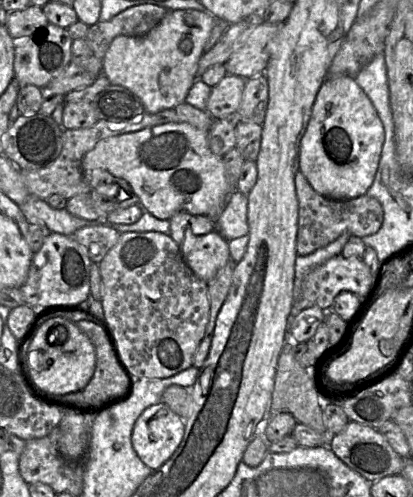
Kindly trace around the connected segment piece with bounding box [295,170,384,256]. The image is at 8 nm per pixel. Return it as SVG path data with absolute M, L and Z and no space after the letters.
M298 170L295 174L295 189L298 200L298 229L296 252L305 256L323 248L343 233L363 238L379 231L384 219L380 202L367 194L347 200L334 200L317 193L305 176Z

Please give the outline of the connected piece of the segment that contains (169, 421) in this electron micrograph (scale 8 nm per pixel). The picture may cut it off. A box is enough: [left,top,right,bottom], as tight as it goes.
[131,403,185,469]

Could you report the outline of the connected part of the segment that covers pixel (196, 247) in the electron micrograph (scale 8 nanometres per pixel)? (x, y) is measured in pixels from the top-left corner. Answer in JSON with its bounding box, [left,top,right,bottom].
[180,230,231,283]

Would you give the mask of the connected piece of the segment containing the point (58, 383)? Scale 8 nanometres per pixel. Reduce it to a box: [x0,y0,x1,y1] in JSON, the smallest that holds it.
[26,317,95,395]

